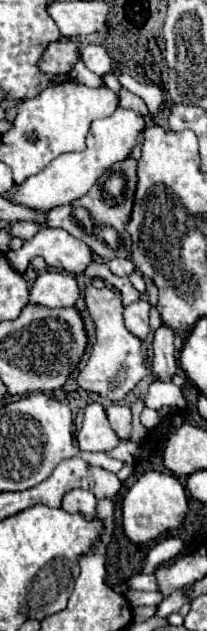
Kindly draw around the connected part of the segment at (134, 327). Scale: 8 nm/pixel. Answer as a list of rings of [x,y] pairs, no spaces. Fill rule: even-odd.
[[[135,301],[129,307],[125,307],[125,327],[139,339],[147,339],[149,335],[149,303],[147,301]]]

